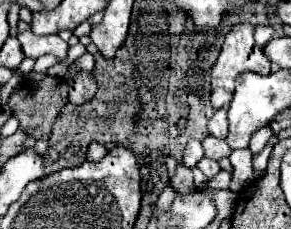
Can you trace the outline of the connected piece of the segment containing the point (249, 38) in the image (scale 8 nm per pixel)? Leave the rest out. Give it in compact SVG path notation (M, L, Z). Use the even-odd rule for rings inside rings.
M243 22L243 24L235 24L231 28L231 32L225 38L225 44L221 48L221 54L217 58L217 62L213 64L211 70L211 106L217 110L221 106L227 106L233 98L233 86L235 86L235 78L237 74L251 70L251 72L259 72L259 74L269 74L271 72L271 62L269 58L263 54L263 48L257 46L257 42L253 40L253 32L255 32L255 24Z

